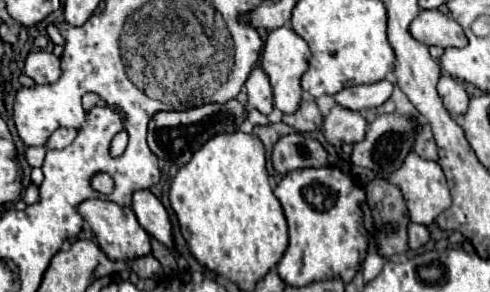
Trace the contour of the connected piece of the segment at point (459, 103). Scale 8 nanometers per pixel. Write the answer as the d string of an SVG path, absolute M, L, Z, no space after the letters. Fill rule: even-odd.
M444 73L438 81L438 93L444 101L444 107L450 111L452 117L462 115L468 111L468 93L464 89L464 85L460 81L456 81L454 77L450 77L448 73Z

